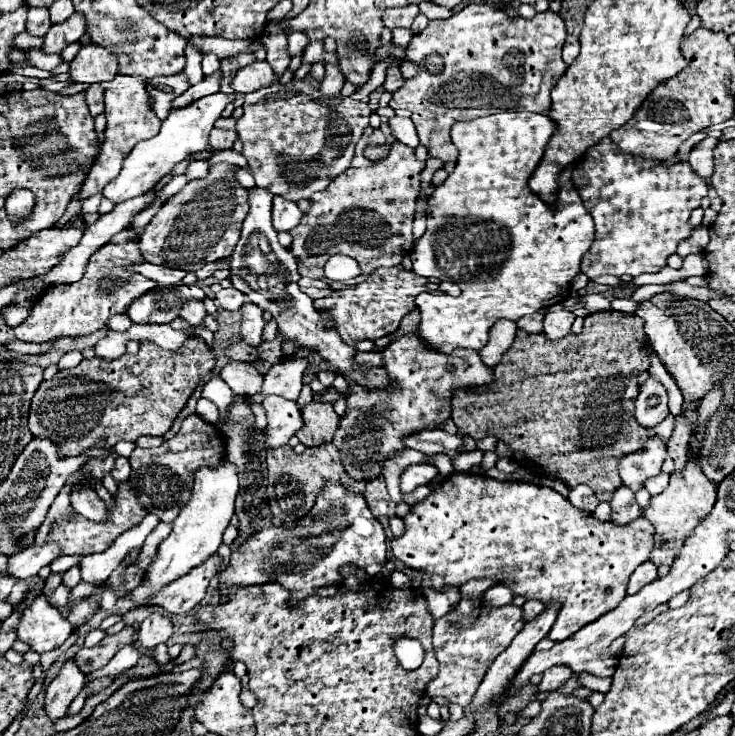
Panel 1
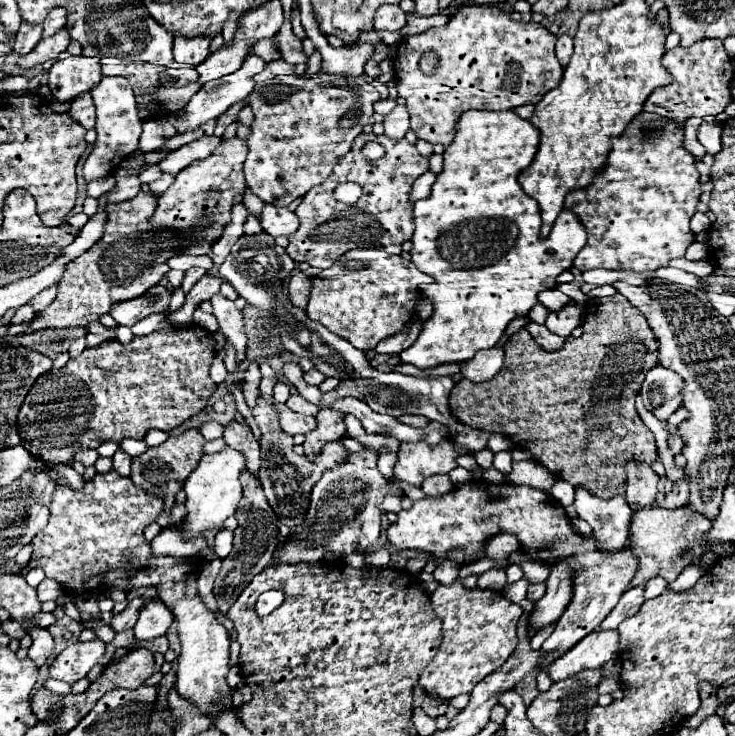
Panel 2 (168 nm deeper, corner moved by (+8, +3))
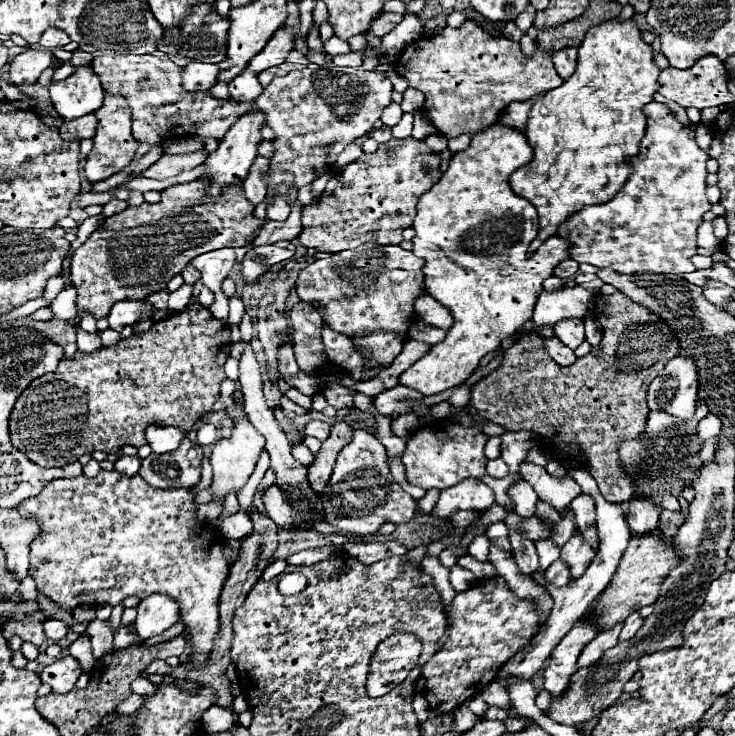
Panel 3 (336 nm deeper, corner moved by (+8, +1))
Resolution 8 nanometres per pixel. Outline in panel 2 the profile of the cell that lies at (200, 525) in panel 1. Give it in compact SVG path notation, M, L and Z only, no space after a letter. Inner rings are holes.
M230 447L220 451L220 453L202 455L196 471L192 471L192 475L184 483L186 515L176 525L176 531L184 539L204 537L204 531L222 525L226 521L226 517L234 515L236 505L238 505L238 501L242 497L242 487L240 487L240 481L238 481L238 475L240 475L242 469L246 469L244 455L240 451L230 449Z

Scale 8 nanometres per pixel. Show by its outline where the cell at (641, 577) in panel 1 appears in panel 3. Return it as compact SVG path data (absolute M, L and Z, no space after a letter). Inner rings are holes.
M638 611L630 613L628 619L624 621L622 631L620 631L620 641L628 641L628 639L632 639L632 637L638 633L640 627L642 627L642 617L640 617L640 613L638 613Z

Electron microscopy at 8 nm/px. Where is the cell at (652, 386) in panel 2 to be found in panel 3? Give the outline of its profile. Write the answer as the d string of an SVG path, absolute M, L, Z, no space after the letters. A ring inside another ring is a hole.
M680 353L670 359L660 375L650 383L648 407L688 419L692 417L698 401L698 383L698 369L694 361L690 355Z

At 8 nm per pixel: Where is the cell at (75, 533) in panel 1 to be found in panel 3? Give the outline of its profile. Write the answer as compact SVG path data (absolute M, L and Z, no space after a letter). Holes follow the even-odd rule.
M100 471L96 477L88 479L88 477L76 477L72 481L64 481L64 479L56 479L52 483L48 483L40 495L28 499L28 501L22 501L18 507L20 507L20 513L24 513L24 517L36 517L36 521L40 521L40 535L36 537L36 541L32 541L30 545L30 577L36 581L36 587L38 591L48 597L50 601L54 601L60 609L64 611L74 611L78 605L102 605L102 603L108 603L108 605L118 605L122 603L126 597L134 595L138 599L144 599L146 593L164 593L164 595L170 595L174 597L178 603L180 603L180 619L186 623L186 629L190 633L190 645L192 645L192 663L194 663L194 669L202 669L208 661L208 655L212 651L212 643L214 643L214 637L218 633L218 599L220 599L220 589L224 587L224 581L228 577L228 565L230 561L226 561L222 549L224 549L224 537L222 533L212 527L210 523L202 523L196 519L196 493L194 491L188 491L188 489L152 489L152 485L148 485L140 475L134 475L134 477L128 477L128 475L122 475L118 471Z

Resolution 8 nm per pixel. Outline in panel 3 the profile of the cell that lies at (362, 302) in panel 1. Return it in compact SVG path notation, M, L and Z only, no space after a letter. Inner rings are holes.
M360 245L350 251L328 253L310 263L296 281L296 291L302 291L304 301L316 301L326 311L326 321L338 333L348 337L364 337L374 331L396 331L406 333L414 317L414 299L424 293L424 259L400 245Z

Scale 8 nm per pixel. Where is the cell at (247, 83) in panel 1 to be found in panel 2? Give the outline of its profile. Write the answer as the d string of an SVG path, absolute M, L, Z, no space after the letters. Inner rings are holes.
M270 61L270 63L266 63L264 71L260 71L256 75L256 83L268 81L268 79L272 79L276 75L290 75L290 73L292 73L292 65L288 65L284 61Z

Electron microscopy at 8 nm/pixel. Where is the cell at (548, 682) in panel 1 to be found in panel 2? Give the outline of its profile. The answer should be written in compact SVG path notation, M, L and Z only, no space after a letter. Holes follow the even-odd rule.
M596 629L586 635L572 651L564 653L560 659L552 661L546 669L552 681L568 679L584 669L600 669L606 661L618 655L618 633Z

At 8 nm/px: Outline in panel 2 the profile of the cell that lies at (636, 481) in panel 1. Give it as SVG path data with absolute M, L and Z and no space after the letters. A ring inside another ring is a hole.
M628 461L626 467L626 501L636 511L640 507L650 507L656 503L658 481L652 465L640 461Z

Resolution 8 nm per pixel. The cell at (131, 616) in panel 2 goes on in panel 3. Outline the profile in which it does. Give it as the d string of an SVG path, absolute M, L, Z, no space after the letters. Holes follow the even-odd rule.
M94 619L94 621L90 621L90 625L86 627L84 633L90 637L90 643L92 643L92 649L94 649L94 657L96 659L100 659L102 655L106 655L106 653L112 651L114 631L112 631L112 627L110 627L108 621Z

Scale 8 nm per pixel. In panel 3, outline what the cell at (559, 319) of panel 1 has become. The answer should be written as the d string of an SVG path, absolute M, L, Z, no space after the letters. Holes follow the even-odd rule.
M562 319L554 325L556 337L570 349L576 349L584 341L584 321L582 319Z

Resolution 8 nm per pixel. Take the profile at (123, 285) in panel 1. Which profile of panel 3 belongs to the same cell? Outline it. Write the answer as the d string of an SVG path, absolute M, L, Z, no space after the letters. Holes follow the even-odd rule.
M204 179L174 185L162 191L162 201L158 205L142 203L104 219L100 229L96 229L72 255L70 279L78 291L78 319L82 311L90 311L96 319L106 317L110 307L116 301L122 301L122 289L126 287L144 287L150 283L166 285L174 275L180 275L182 269L200 253L222 247L244 247L254 239L254 231L266 223L264 219L254 217L256 207L246 199L242 185L230 185L224 189L224 193L220 193L220 197L204 197L204 189L208 189L208 181Z

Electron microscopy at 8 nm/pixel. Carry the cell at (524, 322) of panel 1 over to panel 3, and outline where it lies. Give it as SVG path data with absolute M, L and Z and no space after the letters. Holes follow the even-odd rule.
M558 337L544 339L544 343L546 343L546 351L548 351L548 355L550 355L558 365L568 367L568 365L572 365L572 363L576 361L574 351L572 351L572 349L568 349L566 345L562 345L562 343L558 341Z

